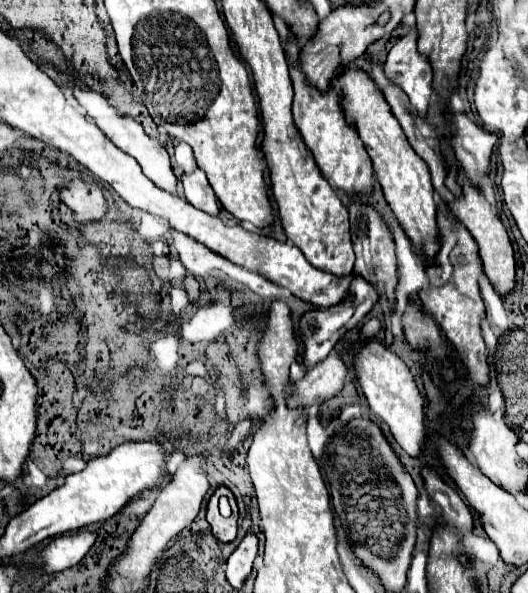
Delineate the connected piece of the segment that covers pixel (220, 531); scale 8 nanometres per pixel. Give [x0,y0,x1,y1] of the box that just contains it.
[207,486,237,542]

